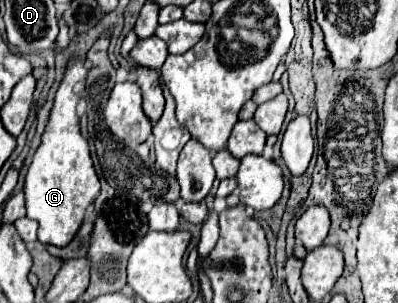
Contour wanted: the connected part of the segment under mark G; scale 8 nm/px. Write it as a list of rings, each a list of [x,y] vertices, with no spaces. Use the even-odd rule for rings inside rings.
[[[73,59],[55,95],[55,105],[51,111],[49,125],[43,133],[43,141],[25,177],[27,217],[39,223],[37,239],[43,245],[55,245],[55,247],[69,245],[85,219],[85,209],[99,195],[99,177],[93,169],[89,145],[79,131],[79,117],[75,113],[79,97],[73,93],[73,87],[79,81],[83,81],[83,77],[87,77],[85,63]]]

